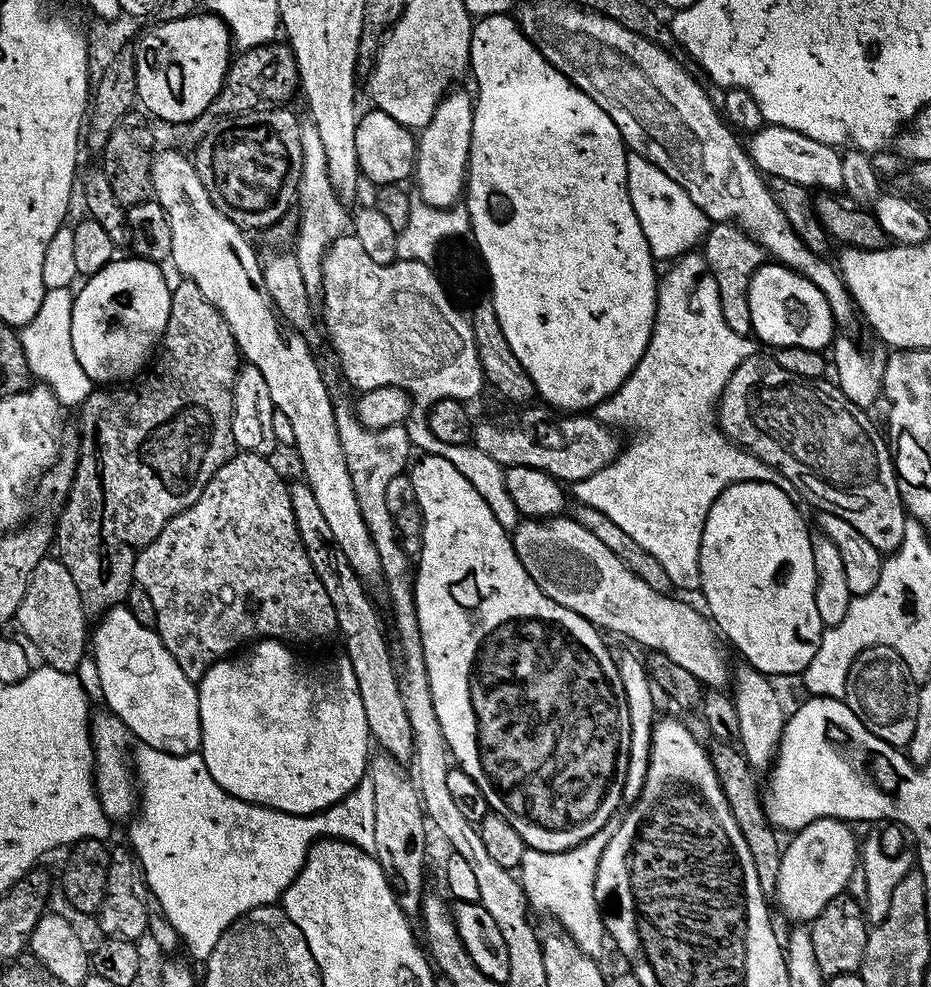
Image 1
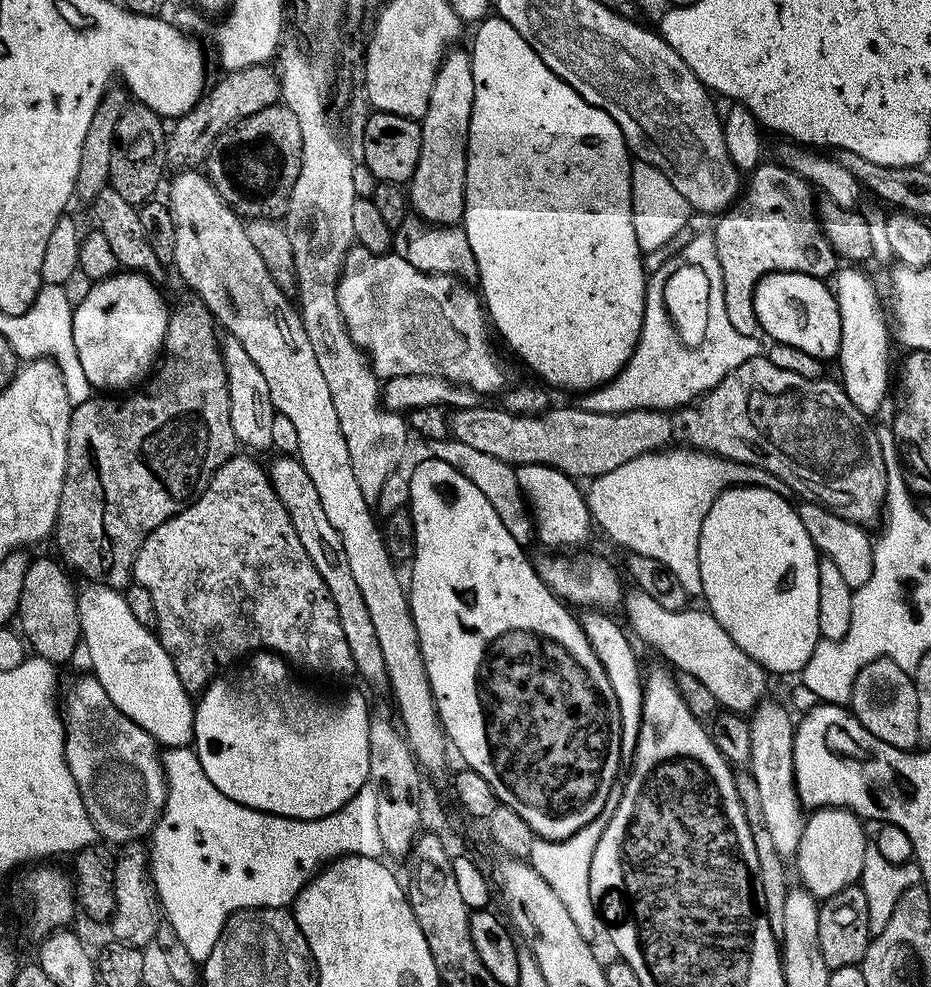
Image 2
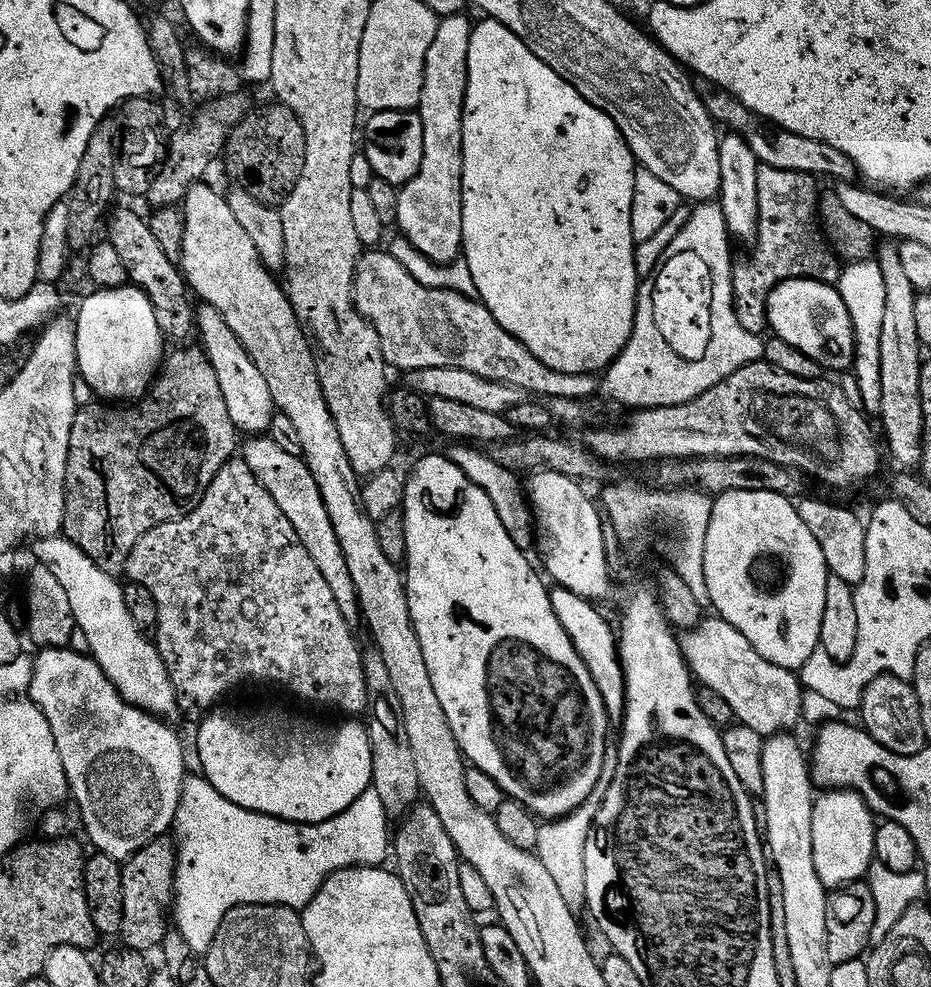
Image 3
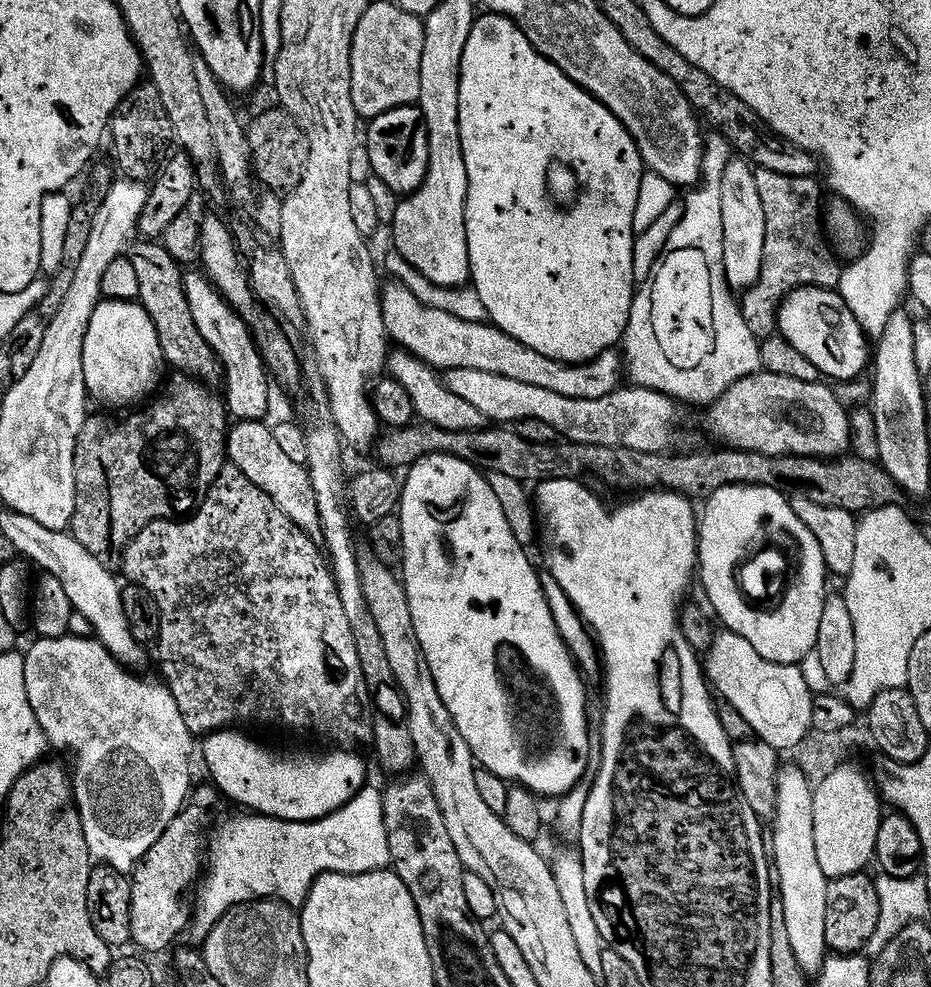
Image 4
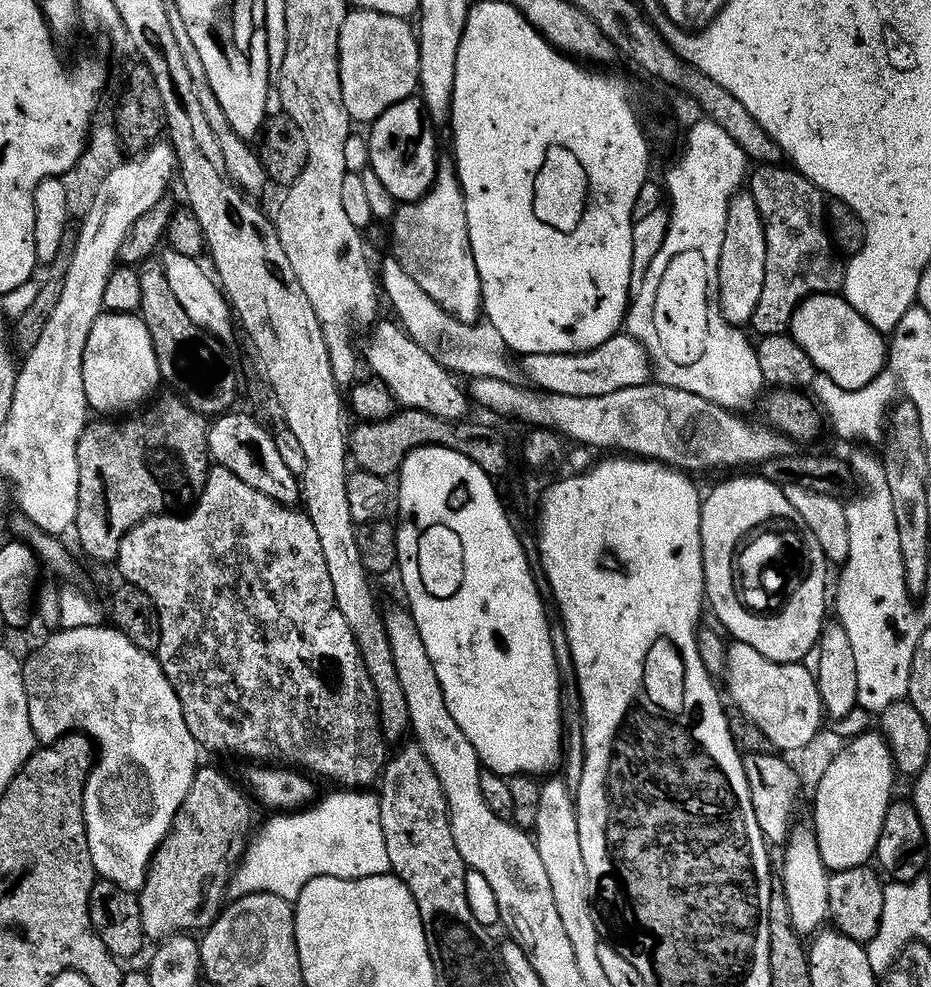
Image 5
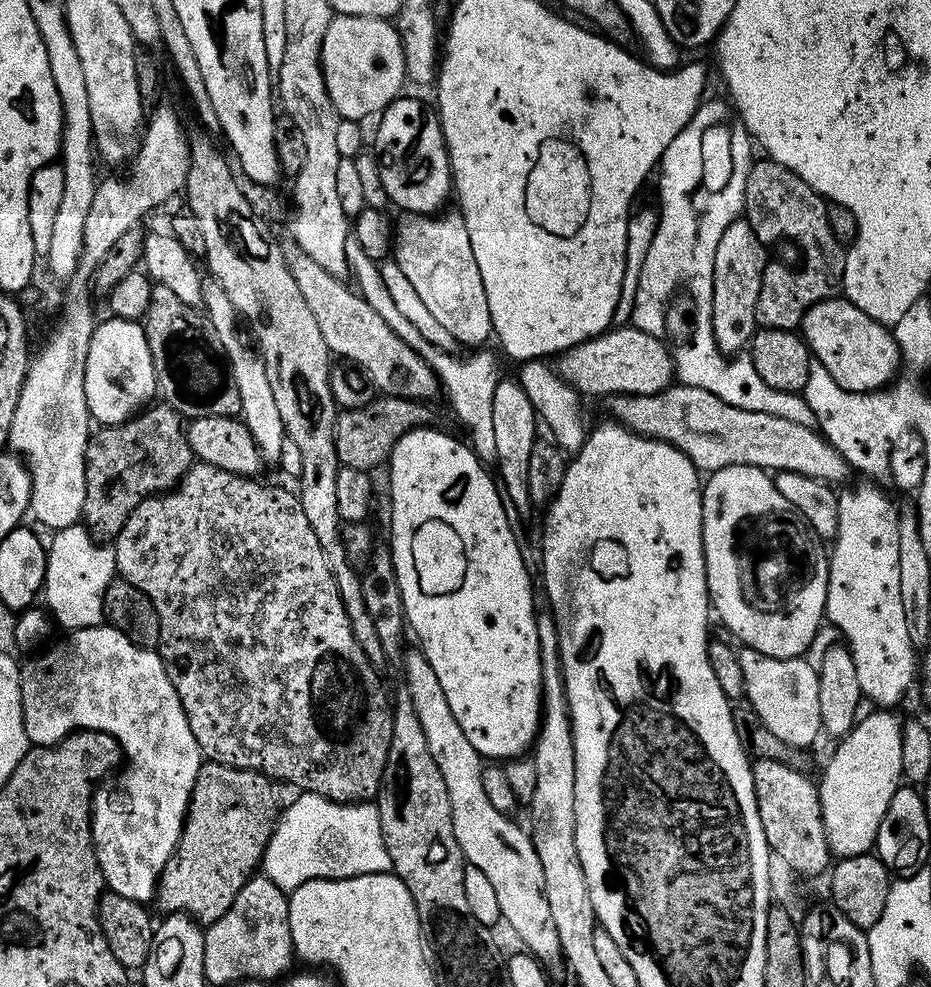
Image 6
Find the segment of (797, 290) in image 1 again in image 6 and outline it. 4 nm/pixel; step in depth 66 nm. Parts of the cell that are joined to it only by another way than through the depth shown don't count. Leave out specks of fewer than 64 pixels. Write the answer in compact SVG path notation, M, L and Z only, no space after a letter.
M833 298L815 304L804 315L802 335L815 363L826 366L830 378L848 392L869 393L883 389L897 375L896 367L902 364L895 335L885 325L874 322L870 314L862 314L862 310L847 298Z

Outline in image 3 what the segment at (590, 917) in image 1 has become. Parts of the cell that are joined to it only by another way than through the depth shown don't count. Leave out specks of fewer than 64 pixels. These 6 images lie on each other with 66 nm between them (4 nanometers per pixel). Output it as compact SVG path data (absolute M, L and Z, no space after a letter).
M600 781L595 784L590 795L582 803L565 816L552 818L539 823L537 841L535 842L535 853L554 878L558 888L562 891L562 898L566 904L574 910L581 909L585 898L585 842L592 820L597 816L597 812L605 798L607 785Z

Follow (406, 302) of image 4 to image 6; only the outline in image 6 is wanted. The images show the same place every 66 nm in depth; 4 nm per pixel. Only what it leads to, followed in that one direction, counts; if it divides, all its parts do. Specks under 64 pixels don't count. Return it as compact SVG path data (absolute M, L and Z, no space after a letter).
M613 326L602 335L559 353L554 364L556 372L584 398L658 394L663 388L669 387L674 380L674 365L669 345L661 337L646 334L646 330L635 326L627 327Z

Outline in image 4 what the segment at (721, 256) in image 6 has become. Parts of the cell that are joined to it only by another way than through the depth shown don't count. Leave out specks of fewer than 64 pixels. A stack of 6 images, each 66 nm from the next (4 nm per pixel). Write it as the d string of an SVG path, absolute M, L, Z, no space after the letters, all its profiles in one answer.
M730 158L722 170L718 206L722 210L722 266L729 289L749 288L762 270L762 246L766 242L766 210L762 210L762 194L758 194L758 182L753 165L743 158Z

